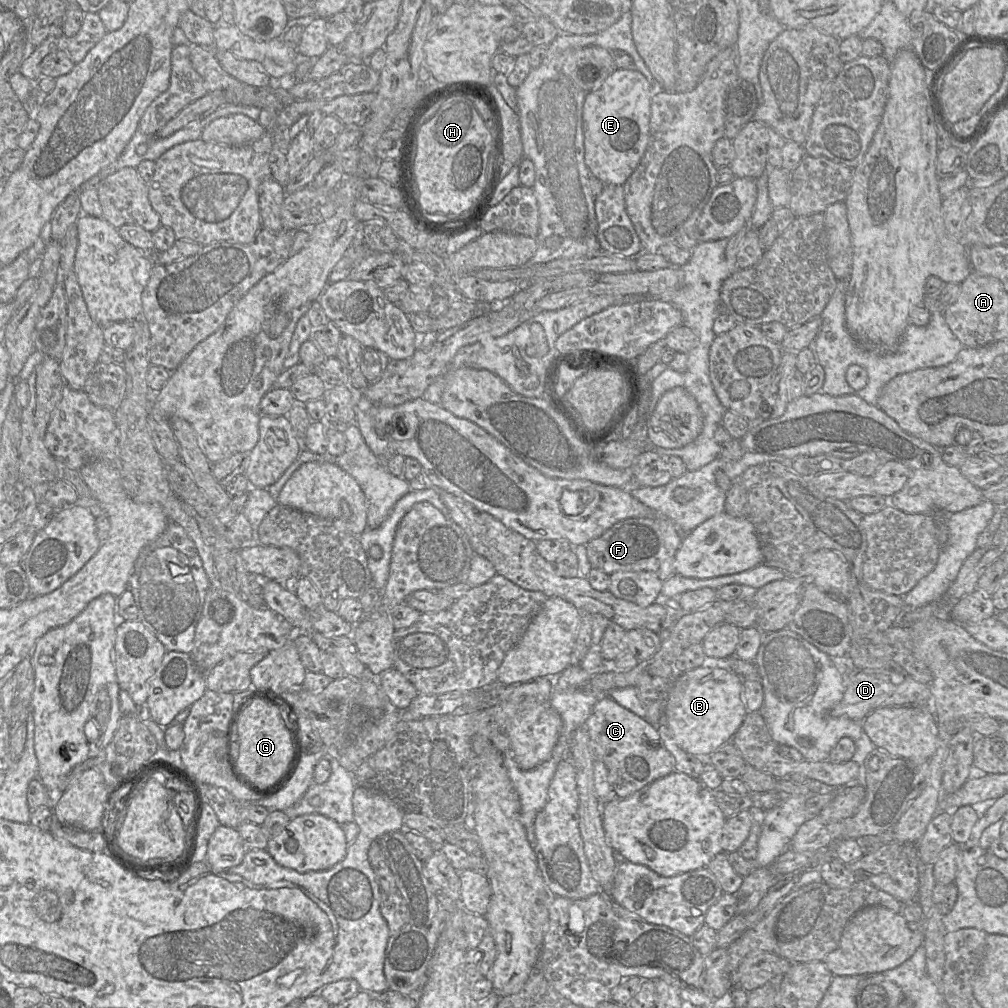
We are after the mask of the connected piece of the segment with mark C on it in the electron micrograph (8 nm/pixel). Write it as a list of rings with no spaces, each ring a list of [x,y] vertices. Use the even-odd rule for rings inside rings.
[[[603,696],[597,701],[584,727],[590,738],[594,761],[603,761],[608,769],[613,797],[626,798],[675,771],[675,758],[664,747],[656,727],[609,696]]]

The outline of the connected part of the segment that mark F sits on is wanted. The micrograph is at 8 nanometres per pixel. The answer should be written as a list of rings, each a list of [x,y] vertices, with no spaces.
[[[656,513],[647,518],[628,518],[606,530],[586,544],[587,557],[592,568],[608,575],[616,571],[649,571],[662,581],[675,572],[675,555],[682,542],[675,523]]]

